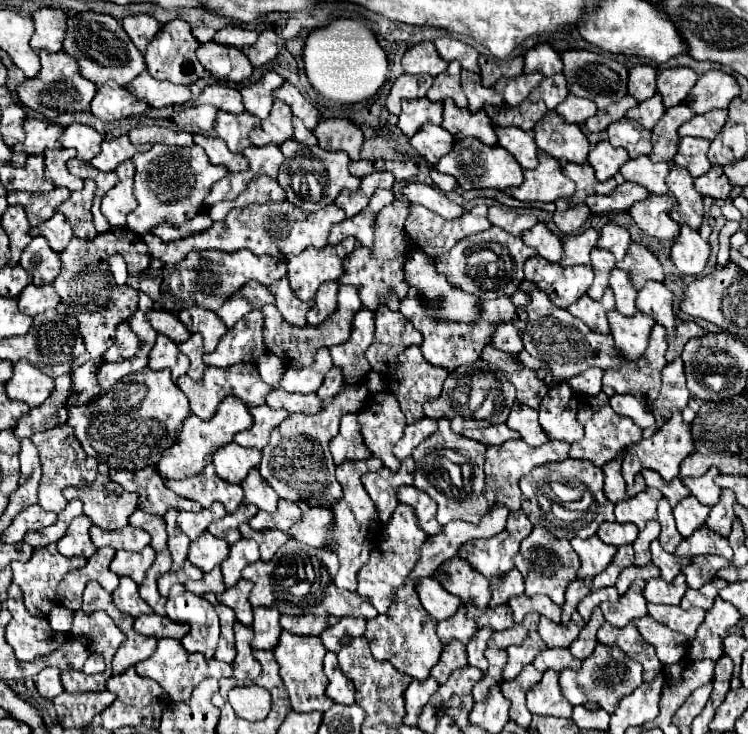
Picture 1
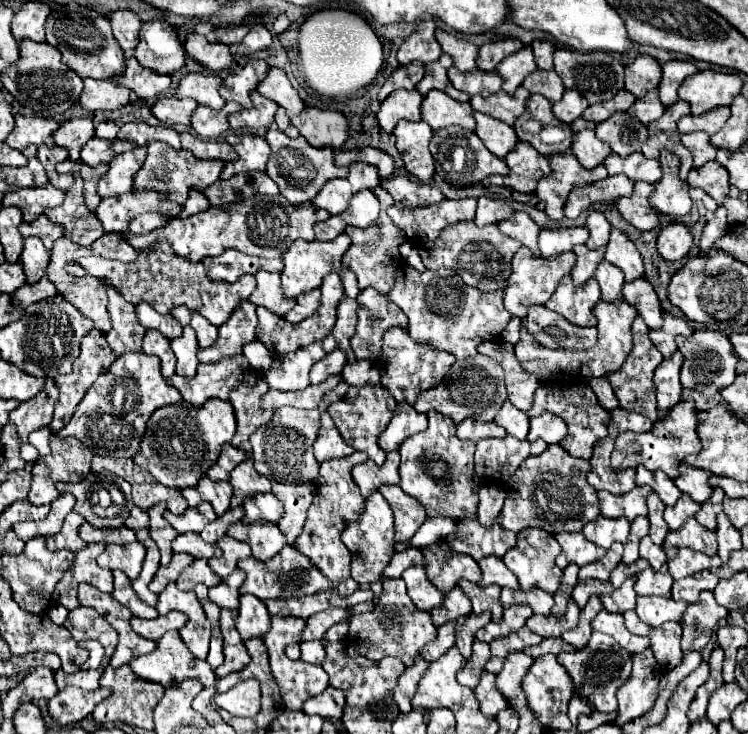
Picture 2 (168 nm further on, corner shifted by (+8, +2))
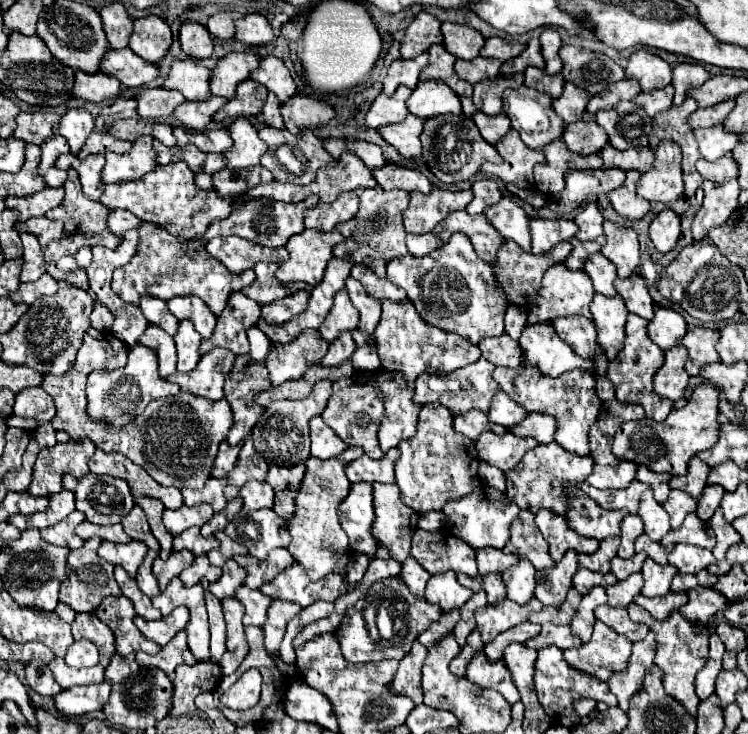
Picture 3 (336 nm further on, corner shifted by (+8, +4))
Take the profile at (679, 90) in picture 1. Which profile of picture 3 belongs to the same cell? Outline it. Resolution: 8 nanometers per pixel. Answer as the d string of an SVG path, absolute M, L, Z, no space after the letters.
M679 64L673 68L673 86L675 86L675 98L673 104L679 106L687 98L687 90L701 86L711 74L697 64Z

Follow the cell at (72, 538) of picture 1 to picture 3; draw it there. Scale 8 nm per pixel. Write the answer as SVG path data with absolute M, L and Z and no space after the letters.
M73 510L65 520L61 520L57 526L49 526L47 530L41 530L41 538L55 546L67 546L67 548L81 548L83 540L73 532L77 524L85 520L85 514L79 510Z

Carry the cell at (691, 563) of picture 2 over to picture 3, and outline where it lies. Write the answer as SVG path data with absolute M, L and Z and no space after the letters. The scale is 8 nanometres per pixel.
M675 546L669 554L669 564L673 564L679 574L697 574L713 562L713 554L699 546Z

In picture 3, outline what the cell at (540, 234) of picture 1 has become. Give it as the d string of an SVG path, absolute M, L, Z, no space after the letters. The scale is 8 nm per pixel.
M501 198L495 206L487 206L483 212L491 226L503 234L503 238L515 240L523 250L531 250L531 234L529 234L529 218L523 208L517 206L511 198Z

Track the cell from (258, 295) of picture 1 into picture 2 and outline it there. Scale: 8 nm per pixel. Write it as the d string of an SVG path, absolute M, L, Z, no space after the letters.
M161 242L155 246L153 252L139 252L137 260L131 264L121 264L119 260L107 260L103 256L85 256L77 260L91 276L103 278L109 284L115 286L115 290L131 304L147 302L153 306L159 314L169 314L173 308L185 304L189 310L199 312L205 316L213 326L225 324L229 320L231 312L251 296L255 290L255 276L241 276L237 282L213 282L205 276L203 264L193 264L189 260L177 258L169 244Z

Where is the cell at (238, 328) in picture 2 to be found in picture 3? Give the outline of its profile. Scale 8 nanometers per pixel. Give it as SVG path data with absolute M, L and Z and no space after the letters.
M243 292L231 294L225 310L217 318L217 326L213 330L213 336L209 340L203 340L201 354L209 352L215 346L227 348L233 354L247 354L249 342L247 342L247 330L257 324L261 316L261 306L247 298Z

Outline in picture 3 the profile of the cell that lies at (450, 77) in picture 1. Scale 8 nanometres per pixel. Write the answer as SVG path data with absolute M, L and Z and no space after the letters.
M431 46L429 50L429 64L421 70L419 80L441 80L445 82L457 96L471 96L473 94L473 86L469 82L463 82L455 70L455 56L449 54L445 50L445 46Z

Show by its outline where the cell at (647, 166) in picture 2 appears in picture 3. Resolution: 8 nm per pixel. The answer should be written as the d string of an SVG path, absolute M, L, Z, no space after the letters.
M611 144L603 146L601 150L603 168L621 168L621 170L637 170L647 172L653 166L653 152L645 146L633 146L627 150L617 150Z

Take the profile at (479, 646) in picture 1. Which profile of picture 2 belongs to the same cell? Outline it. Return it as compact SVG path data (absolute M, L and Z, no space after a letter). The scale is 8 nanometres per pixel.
M483 612L481 616L469 614L457 620L457 650L465 660L471 658L471 644L475 640L475 632L485 624L487 624L487 612Z

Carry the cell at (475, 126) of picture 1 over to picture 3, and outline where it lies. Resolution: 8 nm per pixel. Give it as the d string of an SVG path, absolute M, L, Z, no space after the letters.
M439 80L419 82L411 98L407 100L407 108L411 114L423 120L433 118L437 114L447 114L447 112L461 114L459 96Z

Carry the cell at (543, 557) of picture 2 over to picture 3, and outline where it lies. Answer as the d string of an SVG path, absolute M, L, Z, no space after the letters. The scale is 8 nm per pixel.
M521 510L515 522L511 522L511 538L503 548L503 552L507 554L513 552L521 558L527 558L537 570L547 570L555 564L553 558L549 556L547 540L539 532L533 514L529 510Z

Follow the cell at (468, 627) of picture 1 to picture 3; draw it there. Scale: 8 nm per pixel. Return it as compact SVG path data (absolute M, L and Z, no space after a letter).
M451 570L431 576L431 580L427 582L427 590L425 590L425 600L441 606L443 612L461 608L471 596L473 596L473 592L467 590L465 586L461 586L455 578L455 572L451 572Z

